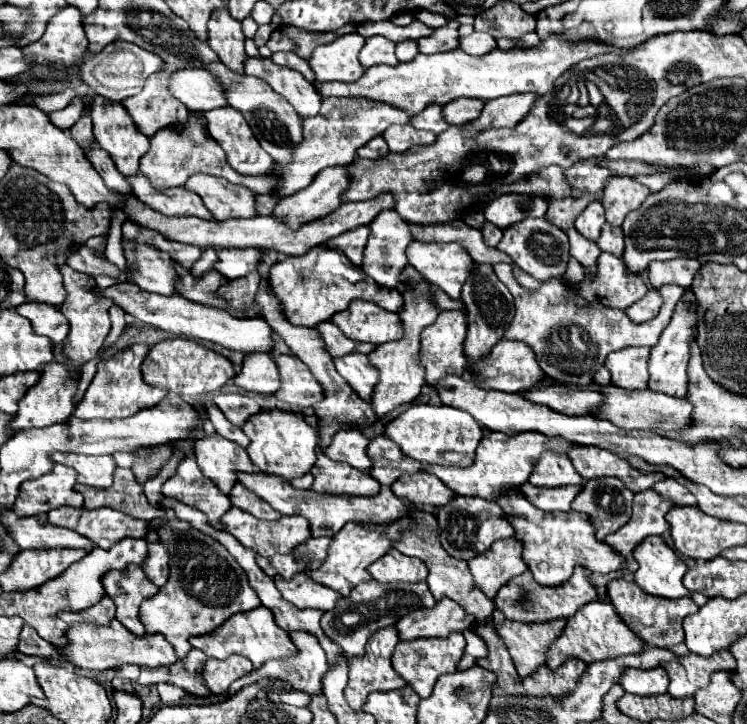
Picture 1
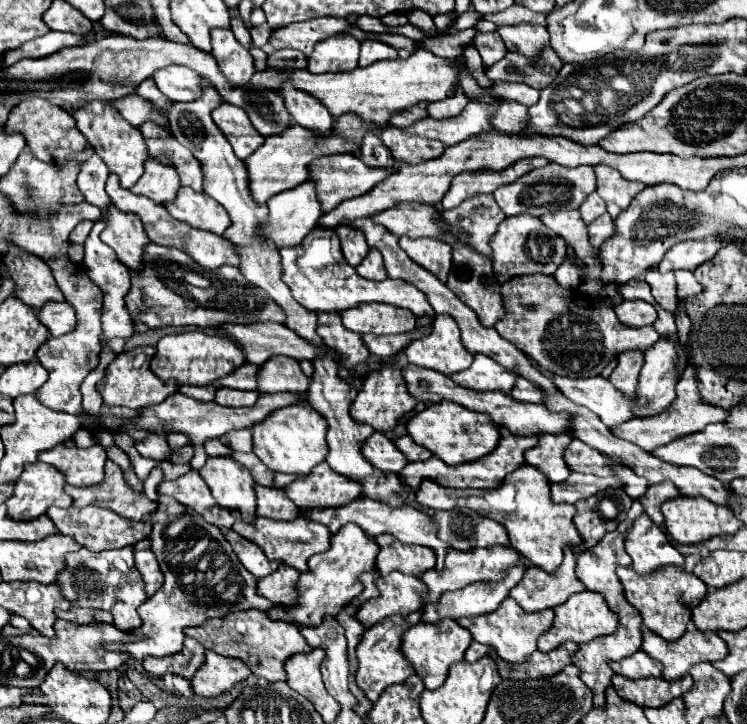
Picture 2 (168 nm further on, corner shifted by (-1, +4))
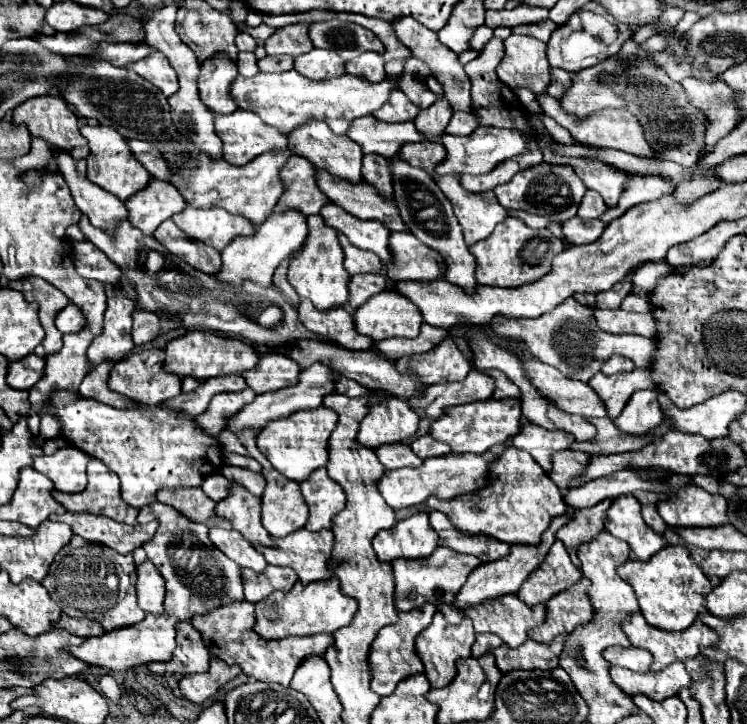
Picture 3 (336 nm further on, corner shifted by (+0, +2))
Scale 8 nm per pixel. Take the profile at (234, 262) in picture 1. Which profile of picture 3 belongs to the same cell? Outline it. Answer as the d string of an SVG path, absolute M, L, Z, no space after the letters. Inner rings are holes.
M171 219L163 221L155 229L153 237L159 243L163 243L167 251L173 251L173 255L179 255L183 261L187 261L191 267L203 273L217 273L221 267L221 253L215 247L209 247L203 241L191 239Z

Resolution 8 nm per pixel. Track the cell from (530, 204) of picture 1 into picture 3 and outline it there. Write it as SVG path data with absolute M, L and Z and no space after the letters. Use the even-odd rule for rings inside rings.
M541 163L537 167L529 167L519 171L509 183L503 183L493 189L499 203L507 211L529 211L535 215L543 215L555 223L563 223L571 217L577 215L577 207L581 197L585 195L587 187L585 183L577 177L573 167L569 165L551 165L551 163Z

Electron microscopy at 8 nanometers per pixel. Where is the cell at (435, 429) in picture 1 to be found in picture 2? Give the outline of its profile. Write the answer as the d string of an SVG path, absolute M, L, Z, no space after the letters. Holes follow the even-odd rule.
M444 401L430 405L416 417L408 421L408 435L422 447L430 449L432 455L440 457L448 465L460 465L468 461L476 461L476 457L484 457L484 453L492 453L496 449L496 441L500 439L500 425L496 421L488 421L486 413L476 413L464 409L462 405Z

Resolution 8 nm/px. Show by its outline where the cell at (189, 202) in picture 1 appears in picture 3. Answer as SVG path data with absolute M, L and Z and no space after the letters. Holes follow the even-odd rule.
M187 203L187 207L171 219L187 235L215 247L217 251L223 251L235 235L251 235L251 231L255 231L245 217L231 215L219 207L197 209Z

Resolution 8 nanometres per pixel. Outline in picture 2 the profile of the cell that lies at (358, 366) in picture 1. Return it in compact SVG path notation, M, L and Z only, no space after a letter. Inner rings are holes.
M318 313L316 333L322 337L324 345L336 349L344 357L344 367L350 371L370 355L364 341L360 341L360 333L352 333L342 325L340 313Z

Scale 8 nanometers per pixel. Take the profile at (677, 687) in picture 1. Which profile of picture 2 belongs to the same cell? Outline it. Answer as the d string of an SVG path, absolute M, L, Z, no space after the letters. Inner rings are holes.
M642 627L642 651L662 663L662 677L666 681L686 675L694 663L714 663L728 655L726 643L716 633L700 633L696 627L690 627L680 641L672 643Z

